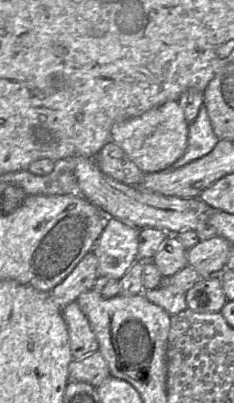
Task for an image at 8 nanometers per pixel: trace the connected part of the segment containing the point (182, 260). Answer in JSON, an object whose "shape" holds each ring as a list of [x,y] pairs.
{"shape":[[[169,234],[161,243],[152,261],[165,277],[171,277],[188,265],[188,249],[175,234]]]}

